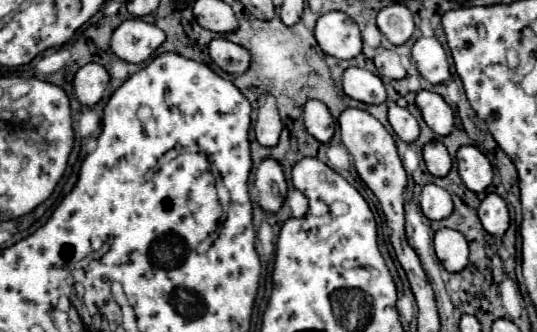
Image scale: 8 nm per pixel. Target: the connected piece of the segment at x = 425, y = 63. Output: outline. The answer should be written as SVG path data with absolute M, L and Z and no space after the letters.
M420 37L414 43L412 59L416 61L420 75L428 79L432 85L444 83L450 77L450 67L448 67L444 47L432 37Z

